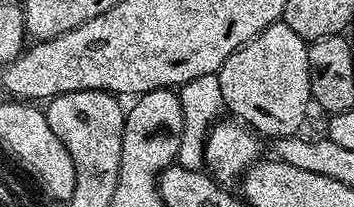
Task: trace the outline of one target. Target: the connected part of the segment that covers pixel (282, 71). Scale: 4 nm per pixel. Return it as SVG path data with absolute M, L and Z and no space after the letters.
M278 19L273 24L268 25L264 31L259 35L255 35L248 43L238 47L228 59L222 63L221 68L217 70L216 75L219 79L220 90L222 91L222 103L224 108L232 114L238 122L244 123L248 128L252 129L254 133L260 135L262 138L276 139L280 137L291 137L302 132L301 124L305 121L305 116L309 113L309 105L311 109L311 98L313 92L311 91L311 75L309 74L309 45L299 35L295 35L295 31L291 31L291 27L287 27L284 20Z

